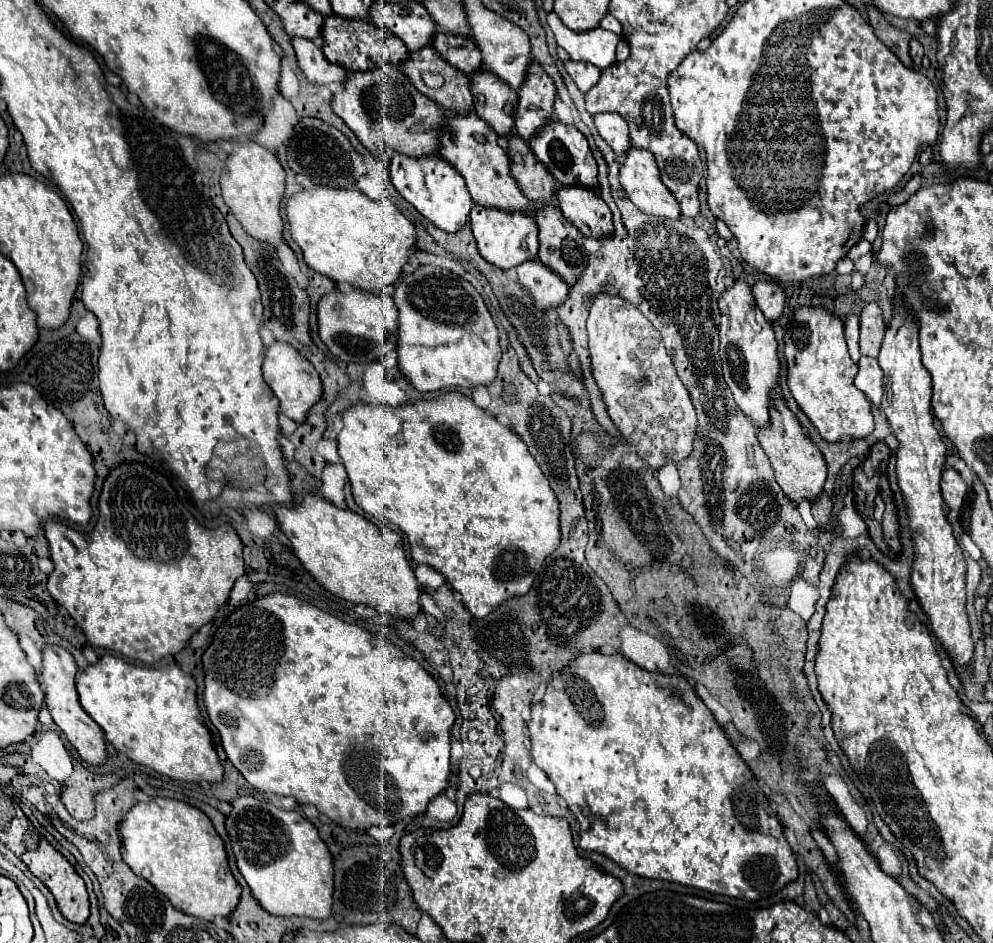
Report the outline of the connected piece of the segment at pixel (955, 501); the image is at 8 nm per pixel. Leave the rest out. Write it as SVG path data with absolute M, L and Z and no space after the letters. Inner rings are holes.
M946 469L942 473L942 497L952 511L961 511L968 492L969 487L958 471Z

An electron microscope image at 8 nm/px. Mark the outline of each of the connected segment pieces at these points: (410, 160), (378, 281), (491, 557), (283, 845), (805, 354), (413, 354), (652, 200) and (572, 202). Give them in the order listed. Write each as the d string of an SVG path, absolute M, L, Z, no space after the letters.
M394 153L390 173L392 173L392 183L394 183L396 191L408 203L412 203L420 215L430 219L438 229L442 229L446 233L464 229L474 203L472 203L472 197L466 189L462 175L458 171L454 171L454 167L446 159L442 159L438 155L414 159L414 157Z
M312 187L294 193L286 203L286 217L290 223L290 235L304 253L304 261L310 269L330 277L338 283L350 283L356 289L372 291L384 289L396 283L402 267L408 261L408 247L416 243L414 225L398 211L398 207L388 199L370 199L358 189L340 187Z
M458 391L444 393L436 399L426 399L426 401L416 401L416 403L406 403L398 407L388 407L388 405L374 405L374 403L358 403L352 405L342 413L342 431L338 433L338 455L342 459L342 465L348 471L348 479L352 483L352 495L354 501L368 513L378 519L386 519L394 525L398 525L410 539L410 553L416 563L424 563L440 571L446 581L452 585L454 591L462 593L462 603L464 607L474 615L474 617L486 617L490 611L494 611L502 601L514 595L524 595L530 591L532 581L536 573L540 571L544 559L560 545L560 525L558 525L558 499L554 491L548 485L548 479L540 471L538 463L530 455L526 443L516 435L512 429L506 425L498 423L488 411L480 409L474 405L474 401Z
M250 795L236 797L230 805L232 811L226 815L226 831L232 843L238 869L246 879L254 899L258 899L258 903L268 913L280 917L288 917L288 915L314 917L314 919L328 917L332 907L332 891L334 891L332 855L324 845L324 841L318 837L316 827L308 819L304 819L298 811L284 811L280 807L274 807L272 803L254 799Z
M822 307L798 309L786 329L784 357L788 363L788 387L796 403L828 443L844 437L862 439L874 431L872 403L854 385L858 367L848 355L844 323L838 317Z
M420 265L414 273L408 273L408 275L402 275L400 277L400 283L396 285L396 307L398 307L398 313L400 313L400 327L398 327L398 345L396 345L396 353L398 353L398 367L400 371L410 379L410 383L418 389L418 391L440 391L440 389L446 389L446 387L464 387L464 389L474 389L476 385L488 385L494 377L496 377L496 367L498 367L498 361L500 361L500 345L498 345L498 331L496 331L496 325L484 305L484 299L478 295L478 291L462 277L454 275L452 271L448 269L442 269L442 267L436 267L436 265Z
M630 147L620 165L620 185L640 211L670 219L680 217L680 207L672 193L662 185L658 165L650 151Z
M562 187L556 197L564 217L578 227L584 237L612 237L612 213L596 191L588 191L584 187Z

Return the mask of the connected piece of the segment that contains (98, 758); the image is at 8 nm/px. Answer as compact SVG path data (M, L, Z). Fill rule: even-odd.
M44 645L42 649L42 673L40 673L40 683L44 685L46 693L46 707L54 719L54 723L62 729L66 739L76 747L80 757L92 765L104 763L106 757L106 747L104 747L104 733L98 723L90 719L90 715L82 709L74 685L74 675L78 673L78 667L74 663L74 657L68 649L62 649L58 645Z

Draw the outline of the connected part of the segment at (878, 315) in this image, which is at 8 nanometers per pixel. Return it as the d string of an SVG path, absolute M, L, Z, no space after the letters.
M866 303L860 315L860 351L868 357L878 357L880 343L886 331L882 311L876 303Z

